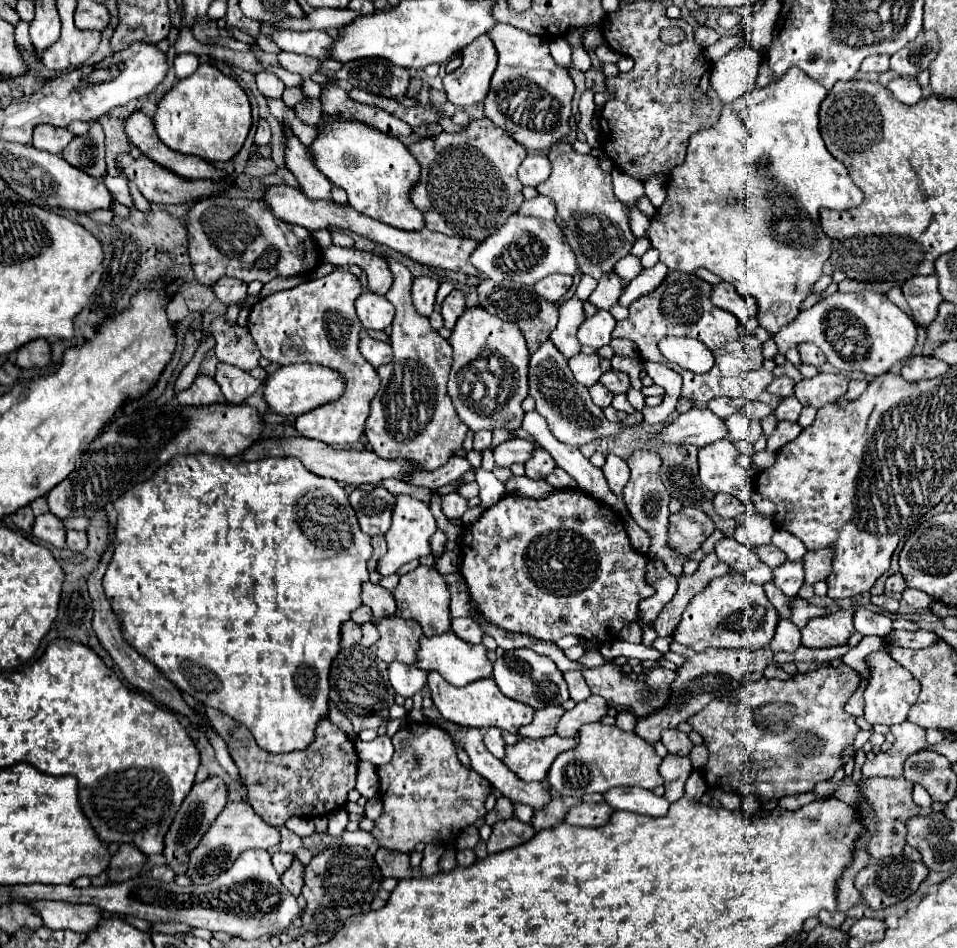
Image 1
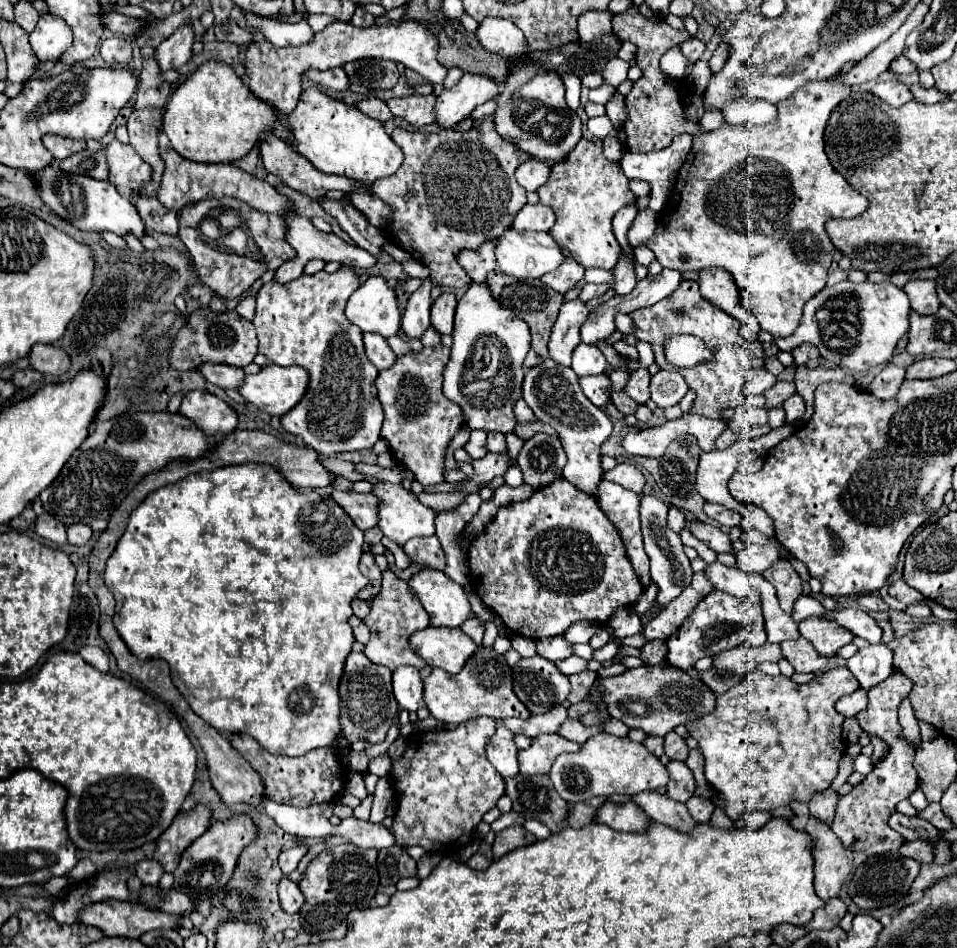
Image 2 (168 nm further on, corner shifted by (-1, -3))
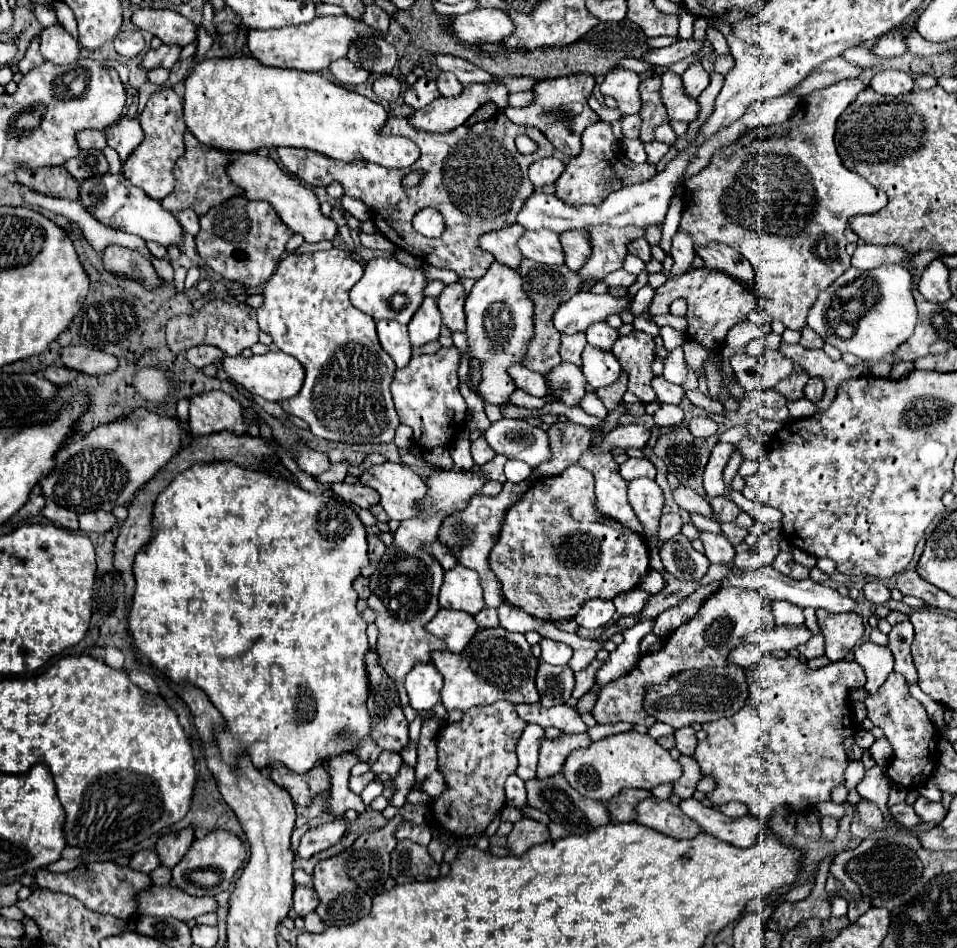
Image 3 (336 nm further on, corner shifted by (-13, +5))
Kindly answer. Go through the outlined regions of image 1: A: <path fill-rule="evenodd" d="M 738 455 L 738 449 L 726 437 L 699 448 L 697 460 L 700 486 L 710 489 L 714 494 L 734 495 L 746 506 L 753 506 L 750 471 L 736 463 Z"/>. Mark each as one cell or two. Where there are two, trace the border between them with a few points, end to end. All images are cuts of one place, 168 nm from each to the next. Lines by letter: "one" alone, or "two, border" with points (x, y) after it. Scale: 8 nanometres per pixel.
A: one

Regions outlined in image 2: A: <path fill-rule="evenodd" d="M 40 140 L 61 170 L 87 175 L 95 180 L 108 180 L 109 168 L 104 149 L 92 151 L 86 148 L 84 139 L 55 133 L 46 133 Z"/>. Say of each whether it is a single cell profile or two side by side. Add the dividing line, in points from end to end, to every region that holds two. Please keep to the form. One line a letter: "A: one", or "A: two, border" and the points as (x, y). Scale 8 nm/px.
A: two, border (85, 149), (80, 149), (57, 162)

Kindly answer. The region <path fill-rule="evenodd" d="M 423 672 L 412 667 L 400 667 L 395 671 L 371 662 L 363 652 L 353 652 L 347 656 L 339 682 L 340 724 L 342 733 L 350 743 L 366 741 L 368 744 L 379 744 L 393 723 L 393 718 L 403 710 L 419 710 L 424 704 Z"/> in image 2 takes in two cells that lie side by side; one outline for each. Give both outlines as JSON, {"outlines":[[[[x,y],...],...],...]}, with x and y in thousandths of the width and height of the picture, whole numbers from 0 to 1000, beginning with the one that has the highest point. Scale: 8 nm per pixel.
{"outlines":[[[[369,688],[363,692],[354,719],[355,764],[357,773],[366,784],[382,782],[396,785],[411,763],[411,757],[419,749],[411,733],[410,708],[404,704],[388,698],[379,688]]],[[[418,704],[410,708],[411,733],[418,748],[429,752],[443,743],[442,713],[442,709],[431,704]]]]}

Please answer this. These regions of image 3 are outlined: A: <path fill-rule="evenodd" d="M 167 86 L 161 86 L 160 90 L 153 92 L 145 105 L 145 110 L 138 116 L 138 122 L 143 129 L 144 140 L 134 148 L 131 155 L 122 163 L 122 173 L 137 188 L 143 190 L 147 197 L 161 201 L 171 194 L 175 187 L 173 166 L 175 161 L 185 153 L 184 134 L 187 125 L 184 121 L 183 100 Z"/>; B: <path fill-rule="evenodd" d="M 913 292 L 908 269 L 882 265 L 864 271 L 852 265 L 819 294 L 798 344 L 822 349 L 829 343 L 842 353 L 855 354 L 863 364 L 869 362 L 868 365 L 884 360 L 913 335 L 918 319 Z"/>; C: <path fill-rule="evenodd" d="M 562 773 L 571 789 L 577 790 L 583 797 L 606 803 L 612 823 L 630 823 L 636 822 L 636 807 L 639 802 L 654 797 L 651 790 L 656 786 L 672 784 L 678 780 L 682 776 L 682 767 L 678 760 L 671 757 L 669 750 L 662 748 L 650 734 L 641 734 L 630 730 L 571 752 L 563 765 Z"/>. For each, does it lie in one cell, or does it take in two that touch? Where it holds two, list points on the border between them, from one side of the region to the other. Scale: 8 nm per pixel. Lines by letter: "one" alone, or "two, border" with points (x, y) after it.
A: one
B: two, border (806, 325), (816, 333), (826, 342)
C: two, border (650, 791), (644, 788), (626, 788), (614, 795), (606, 803)

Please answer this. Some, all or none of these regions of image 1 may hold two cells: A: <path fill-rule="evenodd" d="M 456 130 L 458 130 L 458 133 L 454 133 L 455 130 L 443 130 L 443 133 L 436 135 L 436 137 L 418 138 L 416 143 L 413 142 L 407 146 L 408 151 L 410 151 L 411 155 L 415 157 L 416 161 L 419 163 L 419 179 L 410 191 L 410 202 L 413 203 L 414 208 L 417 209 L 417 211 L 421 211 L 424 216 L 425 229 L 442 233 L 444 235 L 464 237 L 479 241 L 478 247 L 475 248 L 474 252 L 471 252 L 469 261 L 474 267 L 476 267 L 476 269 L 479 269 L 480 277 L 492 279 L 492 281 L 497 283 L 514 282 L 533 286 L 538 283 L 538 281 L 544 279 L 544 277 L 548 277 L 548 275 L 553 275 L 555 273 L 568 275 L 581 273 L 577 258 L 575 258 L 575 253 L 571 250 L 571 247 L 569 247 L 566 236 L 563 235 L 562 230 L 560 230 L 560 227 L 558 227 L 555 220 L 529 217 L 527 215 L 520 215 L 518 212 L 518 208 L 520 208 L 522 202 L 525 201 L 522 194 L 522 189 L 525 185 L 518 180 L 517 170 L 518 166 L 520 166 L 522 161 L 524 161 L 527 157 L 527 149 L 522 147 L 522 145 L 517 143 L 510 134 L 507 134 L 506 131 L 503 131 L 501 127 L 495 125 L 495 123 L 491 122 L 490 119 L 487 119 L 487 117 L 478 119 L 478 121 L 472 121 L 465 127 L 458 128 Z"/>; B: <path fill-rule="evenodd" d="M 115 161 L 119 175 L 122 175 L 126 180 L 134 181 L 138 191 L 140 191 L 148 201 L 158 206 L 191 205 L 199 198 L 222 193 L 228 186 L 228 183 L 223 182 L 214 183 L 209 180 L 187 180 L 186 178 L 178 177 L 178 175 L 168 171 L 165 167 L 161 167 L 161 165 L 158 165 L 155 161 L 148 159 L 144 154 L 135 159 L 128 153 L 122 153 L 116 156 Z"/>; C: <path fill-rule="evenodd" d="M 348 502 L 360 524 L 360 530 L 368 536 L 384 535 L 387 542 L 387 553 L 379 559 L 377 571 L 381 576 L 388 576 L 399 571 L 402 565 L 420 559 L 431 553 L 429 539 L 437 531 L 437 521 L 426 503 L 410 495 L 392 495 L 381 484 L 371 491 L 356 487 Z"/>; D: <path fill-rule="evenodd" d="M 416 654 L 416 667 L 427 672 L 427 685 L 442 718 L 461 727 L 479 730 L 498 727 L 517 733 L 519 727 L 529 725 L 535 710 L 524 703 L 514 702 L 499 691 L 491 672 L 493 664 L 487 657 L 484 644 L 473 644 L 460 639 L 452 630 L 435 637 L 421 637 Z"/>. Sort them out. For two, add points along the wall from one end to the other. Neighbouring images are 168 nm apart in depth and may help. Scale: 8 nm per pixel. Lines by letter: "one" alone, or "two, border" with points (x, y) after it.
A: two, border (517, 212), (514, 212), (498, 228), (479, 242)
B: one
C: two, border (395, 496), (390, 526), (385, 532), (385, 536)
D: two, border (427, 672), (430, 670), (436, 671), (456, 686), (463, 686), (478, 678), (491, 676)

